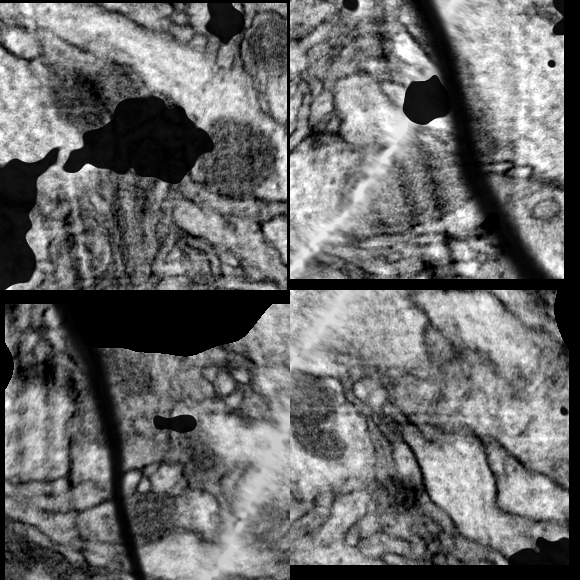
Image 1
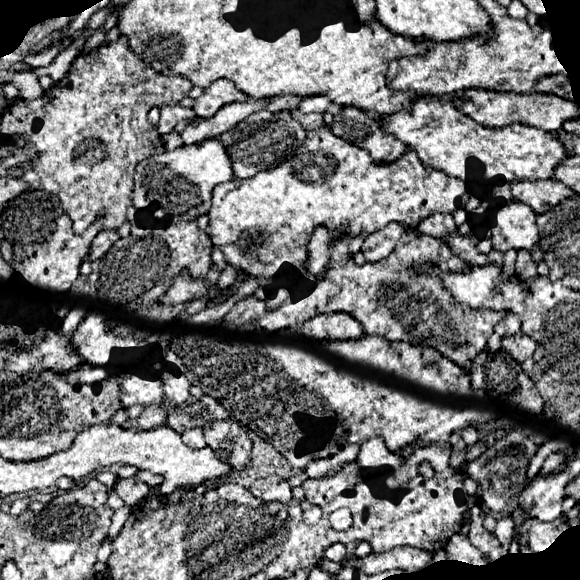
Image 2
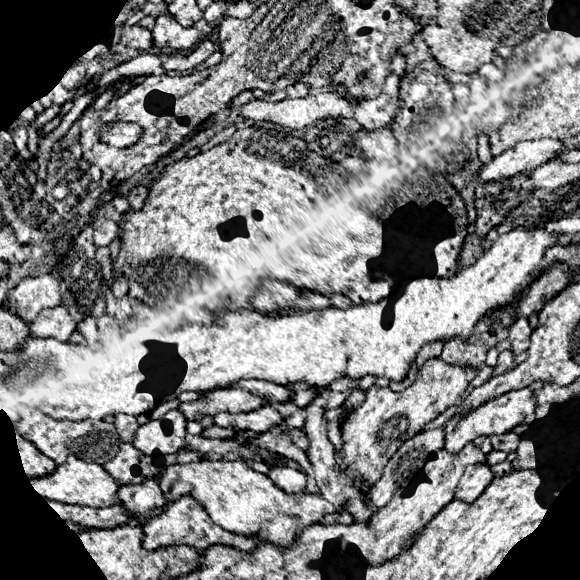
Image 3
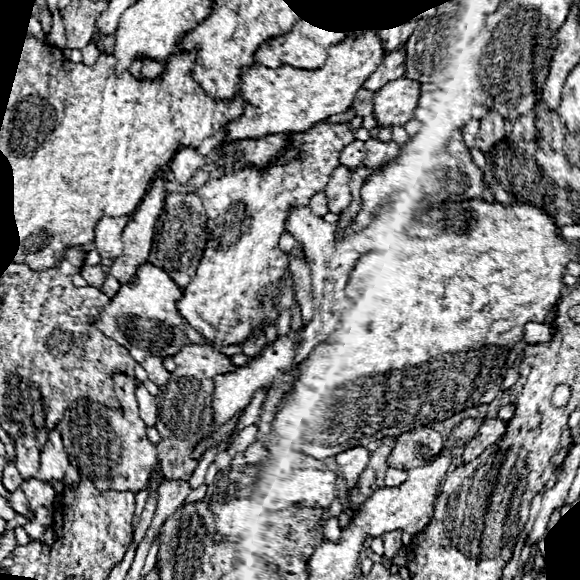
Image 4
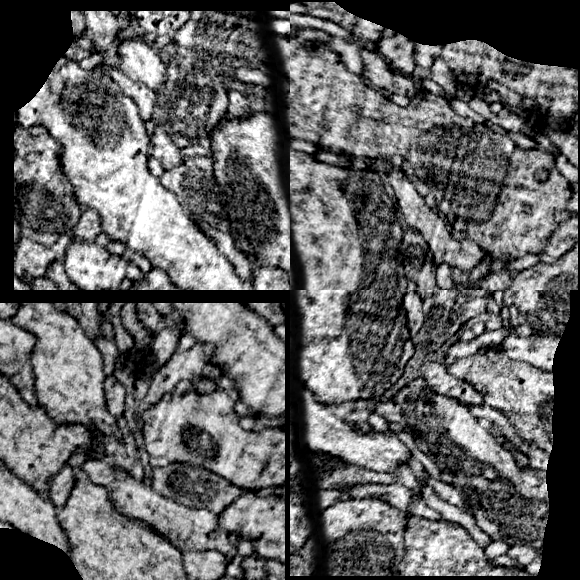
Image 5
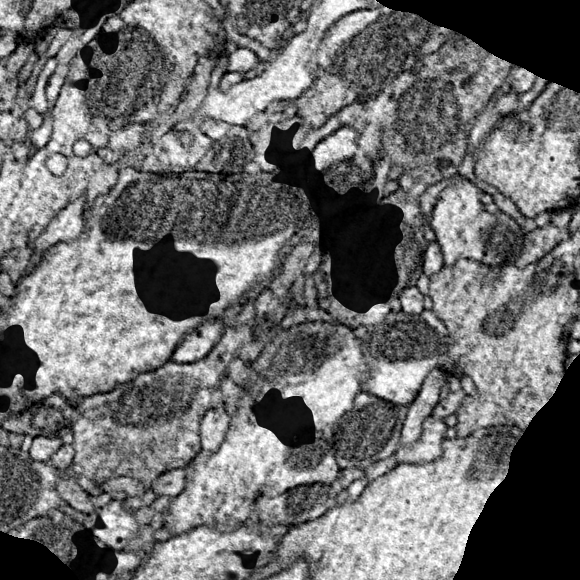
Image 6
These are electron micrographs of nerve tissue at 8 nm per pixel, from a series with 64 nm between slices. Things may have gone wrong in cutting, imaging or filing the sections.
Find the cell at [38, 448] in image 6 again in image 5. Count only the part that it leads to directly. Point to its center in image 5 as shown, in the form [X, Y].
[160, 146]

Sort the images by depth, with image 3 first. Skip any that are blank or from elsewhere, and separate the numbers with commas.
3, 5, 1, 4, 2, 6

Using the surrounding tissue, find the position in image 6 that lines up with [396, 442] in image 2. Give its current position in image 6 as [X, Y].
[60, 253]

